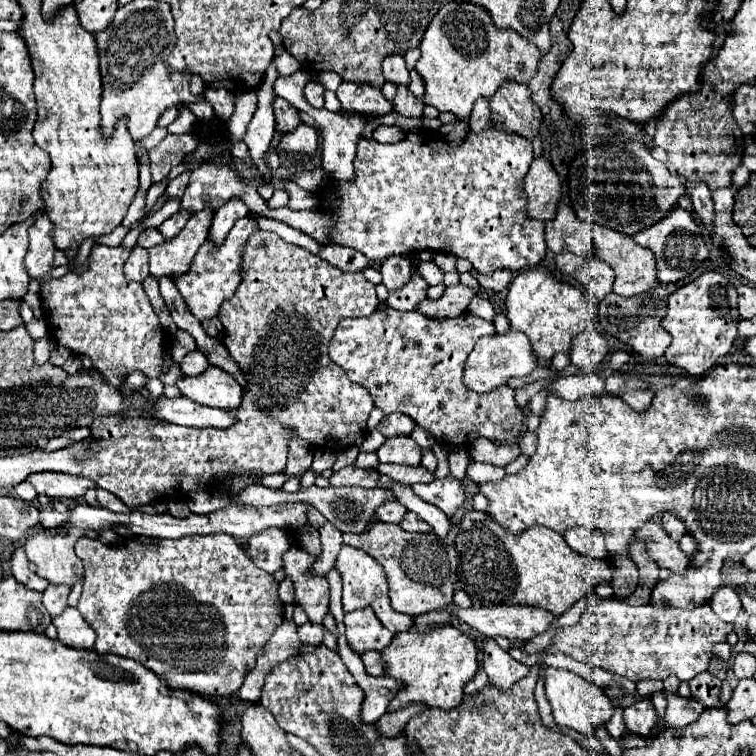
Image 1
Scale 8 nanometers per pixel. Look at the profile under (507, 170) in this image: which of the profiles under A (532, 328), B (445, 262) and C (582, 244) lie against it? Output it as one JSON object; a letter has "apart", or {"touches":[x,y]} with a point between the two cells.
{"A":{"touches":[526,269]},"B":{"touches":[446,253]},"C":{"touches":[544,238]}}

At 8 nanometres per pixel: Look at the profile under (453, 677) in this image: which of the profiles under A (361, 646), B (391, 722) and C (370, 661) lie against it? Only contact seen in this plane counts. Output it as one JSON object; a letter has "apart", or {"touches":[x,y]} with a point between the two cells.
{"A":{"touches":[388,644]},"B":{"touches":[408,705]},"C":{"touches":[383,662]}}

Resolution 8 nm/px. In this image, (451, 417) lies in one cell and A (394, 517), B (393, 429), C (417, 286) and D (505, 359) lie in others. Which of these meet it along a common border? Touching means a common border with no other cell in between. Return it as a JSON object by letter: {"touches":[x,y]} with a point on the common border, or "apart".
{"A":"apart","B":{"touches":[403,413]},"C":{"touches":[400,311]},"D":{"touches":[464,368]}}

